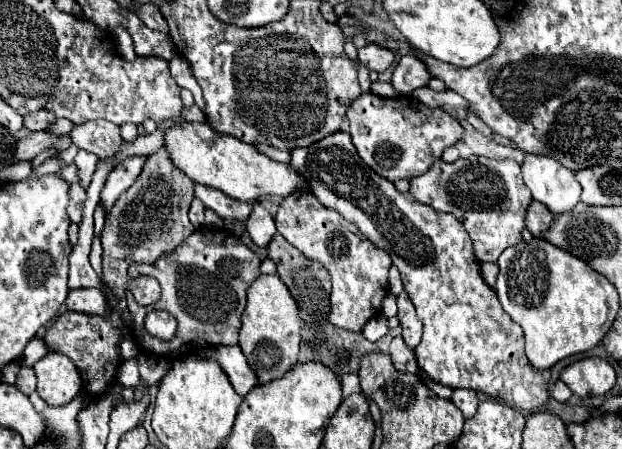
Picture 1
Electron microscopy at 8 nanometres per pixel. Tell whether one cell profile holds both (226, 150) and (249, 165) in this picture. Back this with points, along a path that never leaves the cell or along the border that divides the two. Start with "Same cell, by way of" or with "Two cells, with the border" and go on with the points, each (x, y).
Same cell, by way of (248, 170)

